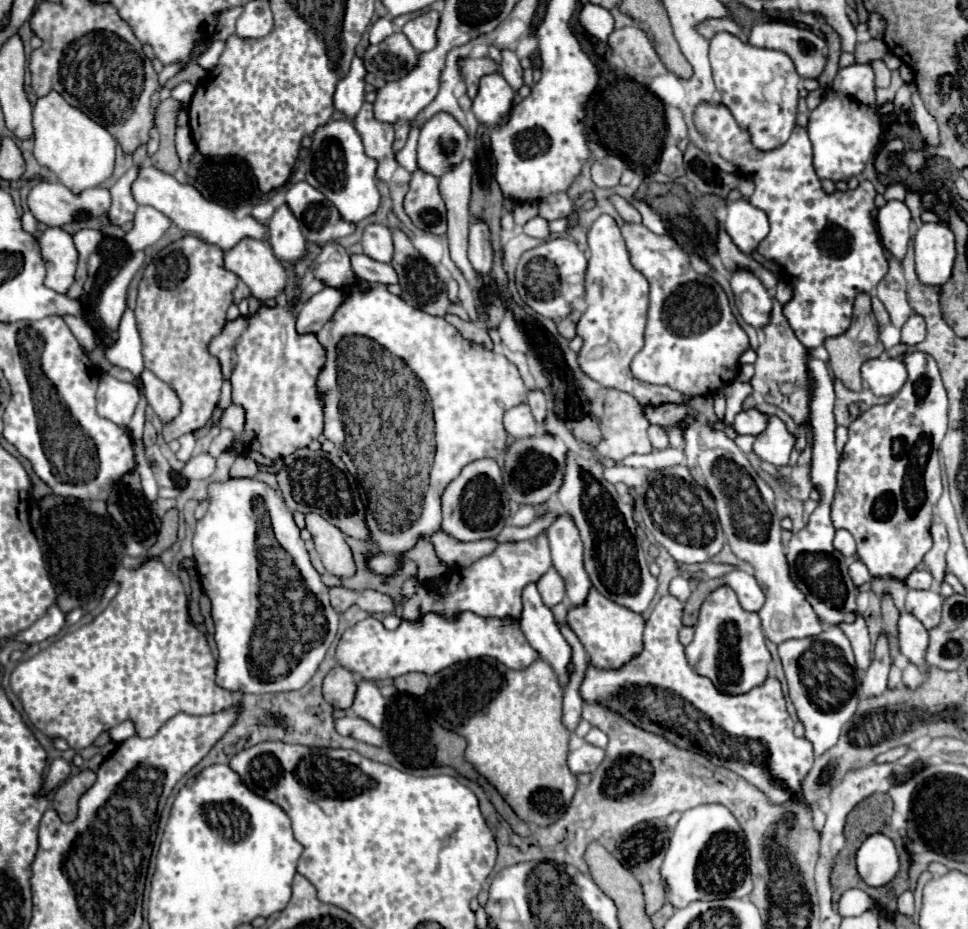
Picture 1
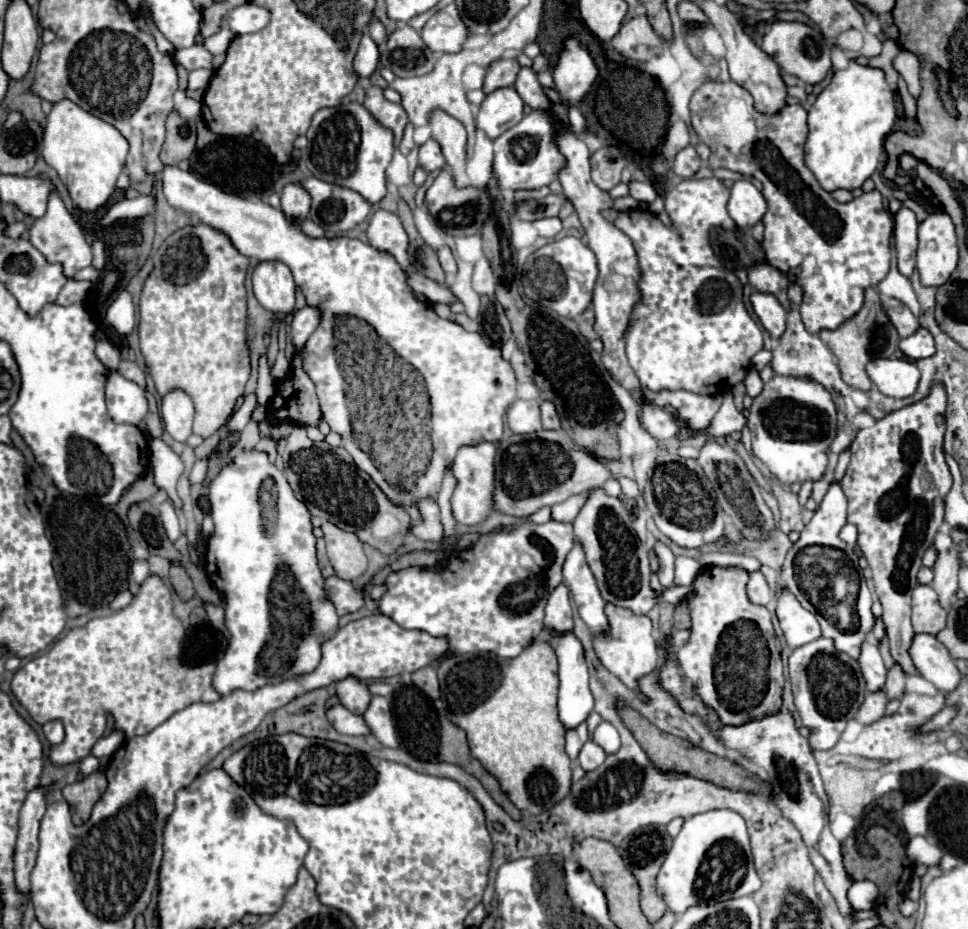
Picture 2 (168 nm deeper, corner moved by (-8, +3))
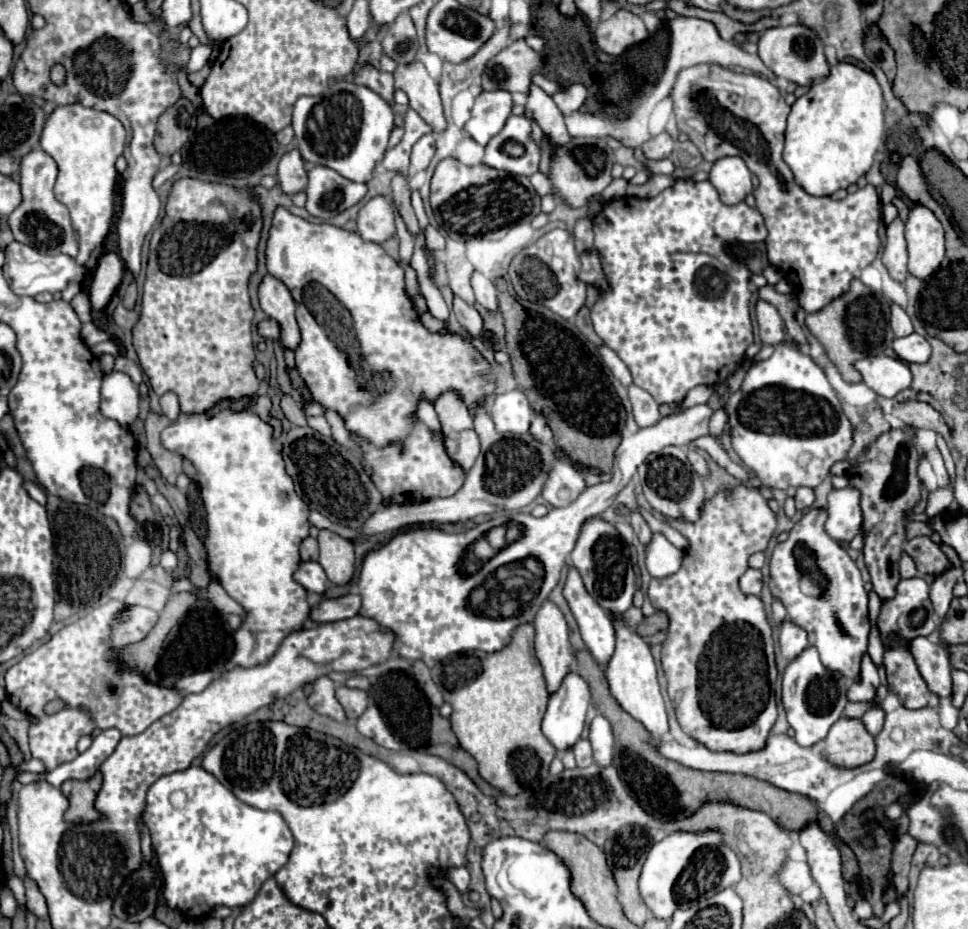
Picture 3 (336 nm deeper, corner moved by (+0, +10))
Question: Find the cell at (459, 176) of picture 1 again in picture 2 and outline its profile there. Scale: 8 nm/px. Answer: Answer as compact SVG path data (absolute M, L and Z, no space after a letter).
M432 113L430 129L432 129L432 137L442 147L442 155L452 171L454 185L460 189L472 187L466 175L466 141L468 141L466 127L446 113Z

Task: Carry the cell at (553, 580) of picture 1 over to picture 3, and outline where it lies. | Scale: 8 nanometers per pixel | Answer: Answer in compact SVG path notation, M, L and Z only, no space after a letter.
M546 600L534 618L534 628L536 656L544 668L548 694L554 694L574 664L574 652L568 642L568 626L556 604Z

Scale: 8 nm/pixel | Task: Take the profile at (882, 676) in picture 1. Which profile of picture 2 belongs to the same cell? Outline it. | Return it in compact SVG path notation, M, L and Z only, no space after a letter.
M880 689L876 693L868 693L860 711L858 711L858 715L856 715L856 719L862 725L870 725L870 723L878 721L886 711L886 703L888 703L888 697L886 697L884 689Z

